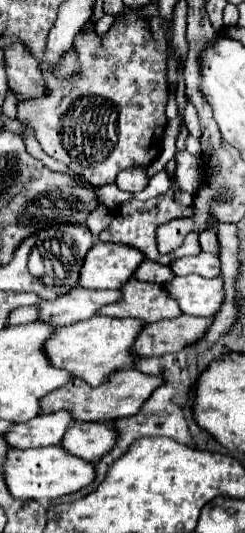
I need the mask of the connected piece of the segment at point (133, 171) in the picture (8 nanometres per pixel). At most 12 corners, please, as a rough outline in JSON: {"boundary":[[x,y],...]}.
{"boundary":[[149,166],[123,170],[115,184],[137,194],[149,184]]}

